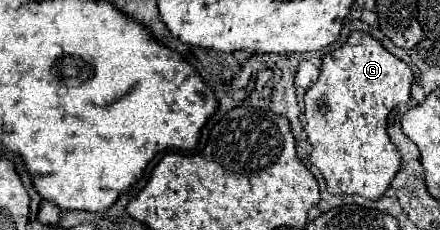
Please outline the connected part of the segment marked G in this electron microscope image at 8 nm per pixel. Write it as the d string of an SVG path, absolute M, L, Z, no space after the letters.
M352 32L340 50L334 50L322 58L320 78L304 94L304 130L308 142L312 144L310 162L324 176L330 194L358 194L368 200L378 200L390 188L390 182L400 170L400 152L386 132L386 118L396 104L410 100L412 82L414 74L410 66L364 32Z

